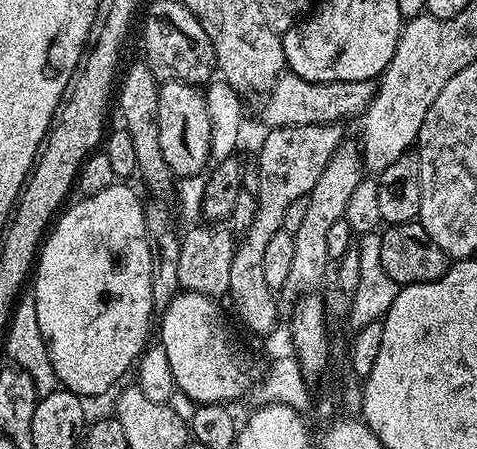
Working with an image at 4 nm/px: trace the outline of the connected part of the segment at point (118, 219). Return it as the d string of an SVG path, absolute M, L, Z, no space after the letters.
M113 184L98 192L98 196L81 197L79 201L72 207L69 205L55 219L43 239L34 267L34 295L42 340L59 385L91 400L95 394L106 393L128 369L131 371L146 349L148 321L154 318L150 288L152 261L144 223L144 202L128 184Z

